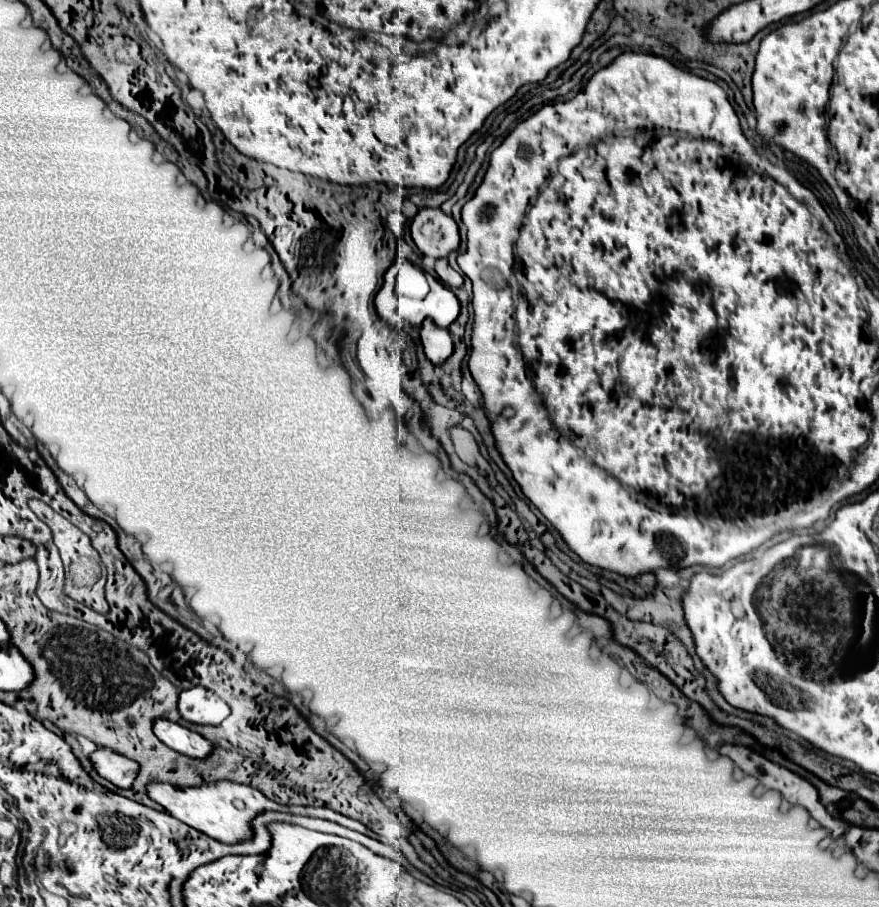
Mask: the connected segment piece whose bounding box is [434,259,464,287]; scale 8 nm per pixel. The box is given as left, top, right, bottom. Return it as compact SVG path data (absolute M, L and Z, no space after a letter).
M438 259L434 271L436 271L436 275L440 277L440 281L446 283L448 287L462 287L462 283L464 283L462 275L460 275L458 271L454 271L454 269L448 265L446 259Z

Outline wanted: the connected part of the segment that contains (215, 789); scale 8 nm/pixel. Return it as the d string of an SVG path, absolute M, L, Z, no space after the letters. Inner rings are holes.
M214 781L214 783L204 783L200 787L174 787L170 783L148 783L146 785L146 795L162 805L166 813L176 817L178 821L194 827L196 831L222 841L222 843L238 843L242 839L250 837L250 819L258 815L258 811L286 811L286 805L280 805L262 791L244 785L244 783L232 783L232 781Z

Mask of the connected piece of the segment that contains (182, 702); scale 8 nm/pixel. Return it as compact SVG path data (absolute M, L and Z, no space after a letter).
M204 687L186 689L178 699L180 715L196 725L220 725L228 715L230 707L212 691Z

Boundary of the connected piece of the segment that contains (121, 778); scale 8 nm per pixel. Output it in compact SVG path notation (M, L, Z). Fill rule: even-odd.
M96 749L88 755L96 773L120 789L130 789L134 775L138 775L138 765L124 755L118 755L110 749Z

